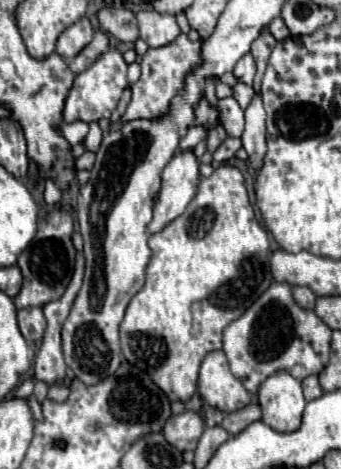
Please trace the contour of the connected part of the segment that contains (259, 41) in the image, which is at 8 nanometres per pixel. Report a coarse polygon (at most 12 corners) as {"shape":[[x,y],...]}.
{"shape":[[265,35],[251,45],[251,55],[257,63],[255,91],[259,91],[271,45]]}

